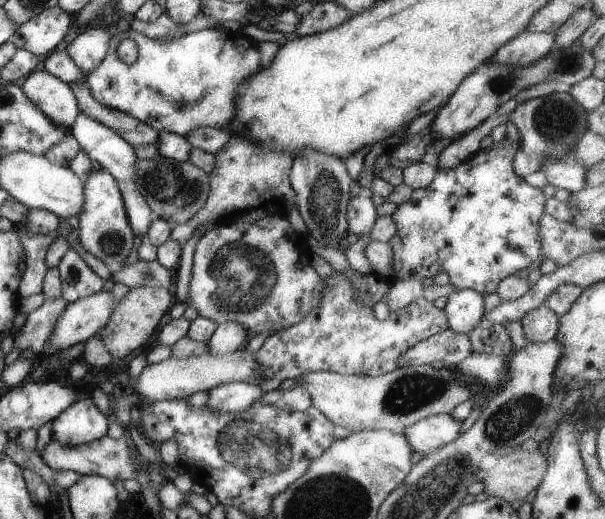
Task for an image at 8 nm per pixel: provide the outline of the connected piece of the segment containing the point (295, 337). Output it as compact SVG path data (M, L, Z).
M334 271L322 281L324 289L316 308L308 311L302 321L272 333L256 351L256 361L264 369L264 377L257 385L264 392L276 390L286 379L310 371L368 376L392 372L399 367L398 361L408 349L450 328L445 312L434 307L434 303L428 299L416 299L406 309L390 313L387 319L380 321L372 308L362 305L360 297L354 297L356 293L344 272Z

